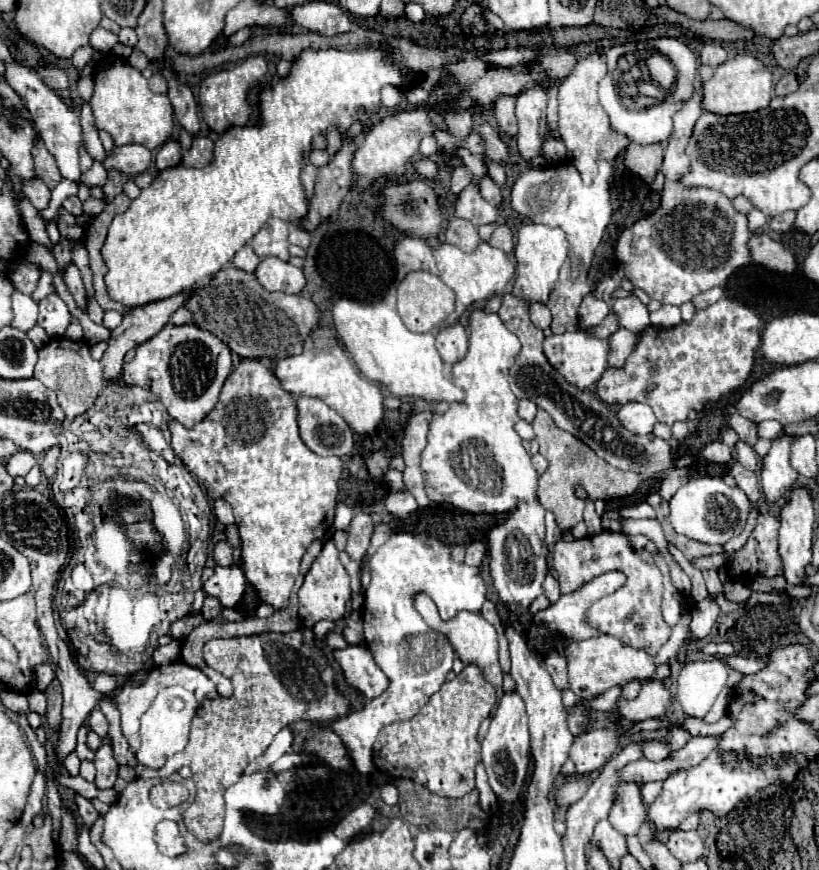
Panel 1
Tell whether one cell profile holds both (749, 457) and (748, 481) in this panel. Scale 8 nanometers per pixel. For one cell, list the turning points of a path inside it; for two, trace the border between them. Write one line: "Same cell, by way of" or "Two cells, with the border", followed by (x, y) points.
Two cells, with the border (734, 447), (740, 464), (748, 470), (756, 471)

